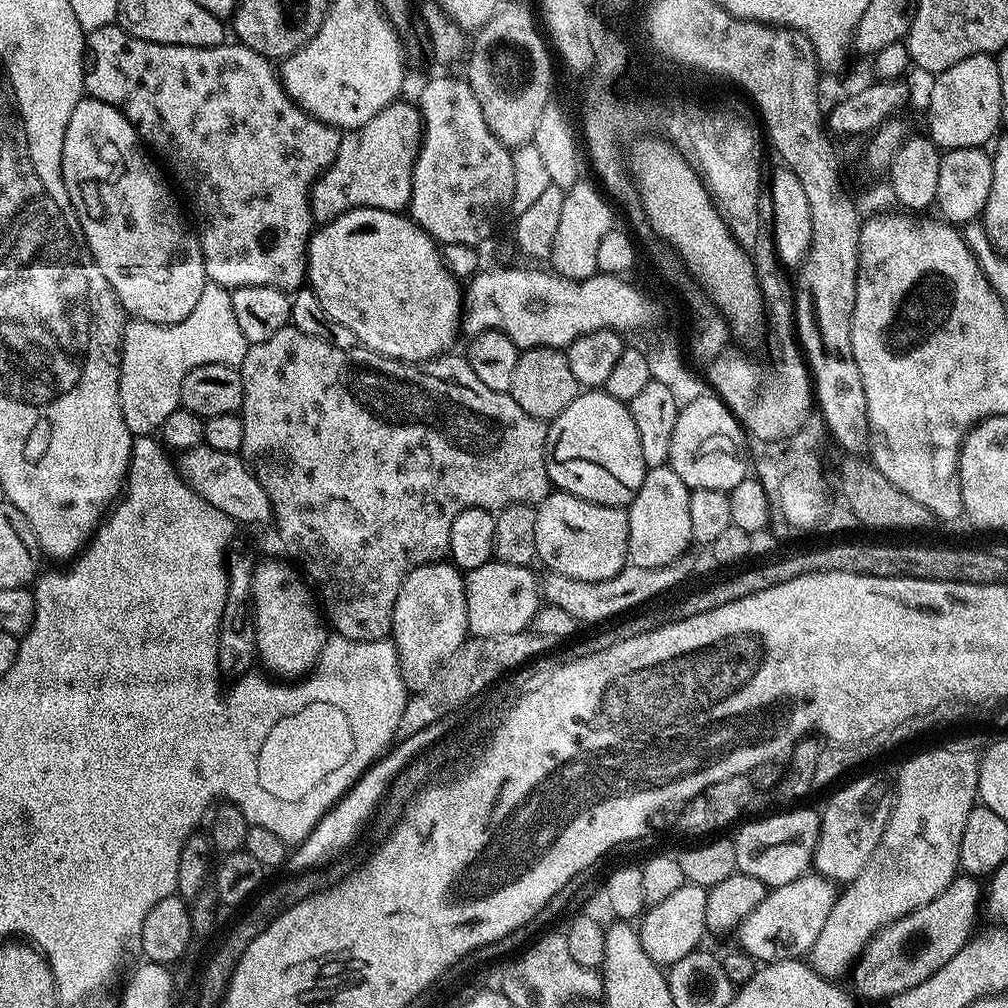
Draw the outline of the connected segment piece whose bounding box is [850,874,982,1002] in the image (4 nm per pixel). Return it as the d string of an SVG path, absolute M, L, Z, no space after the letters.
M967 874L957 875L938 898L880 929L851 969L851 991L857 997L884 1002L918 986L918 982L926 982L930 974L942 970L942 966L946 966L946 962L950 962L950 958L954 958L973 935L976 907L982 904L982 888L980 892L976 884L979 883Z

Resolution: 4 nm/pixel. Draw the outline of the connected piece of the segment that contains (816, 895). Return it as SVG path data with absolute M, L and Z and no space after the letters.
M805 874L794 882L786 882L786 886L771 889L768 896L762 898L762 902L758 902L758 906L754 906L754 910L750 910L741 922L739 947L761 965L807 957L807 952L809 955L815 949L822 926L826 926L826 918L830 918L830 910L838 895L832 888L833 885L823 876Z

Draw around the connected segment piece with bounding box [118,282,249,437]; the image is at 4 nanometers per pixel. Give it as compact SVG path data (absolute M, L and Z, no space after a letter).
M211 282L205 283L202 290L202 298L198 298L198 306L194 306L194 310L187 318L177 324L155 324L154 322L146 322L135 318L129 319L124 325L124 337L122 338L122 346L120 347L120 405L122 406L122 418L126 422L126 426L131 430L133 437L150 436L160 431L160 424L166 422L166 418L170 418L170 414L174 414L176 408L181 407L180 391L182 390L182 382L186 378L186 374L190 370L194 370L198 366L206 366L207 364L225 364L231 368L236 368L246 358L246 350L249 342L242 334L242 329L238 326L238 318L234 318L234 302L229 289L223 288L220 284Z

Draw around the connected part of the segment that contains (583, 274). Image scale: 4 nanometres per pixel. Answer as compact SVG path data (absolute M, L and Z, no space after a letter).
M581 178L564 193L562 214L559 215L558 230L554 235L550 257L551 267L557 276L566 276L570 280L585 280L597 275L598 246L614 227L614 208L602 195L601 189L596 184L595 186L587 178Z

